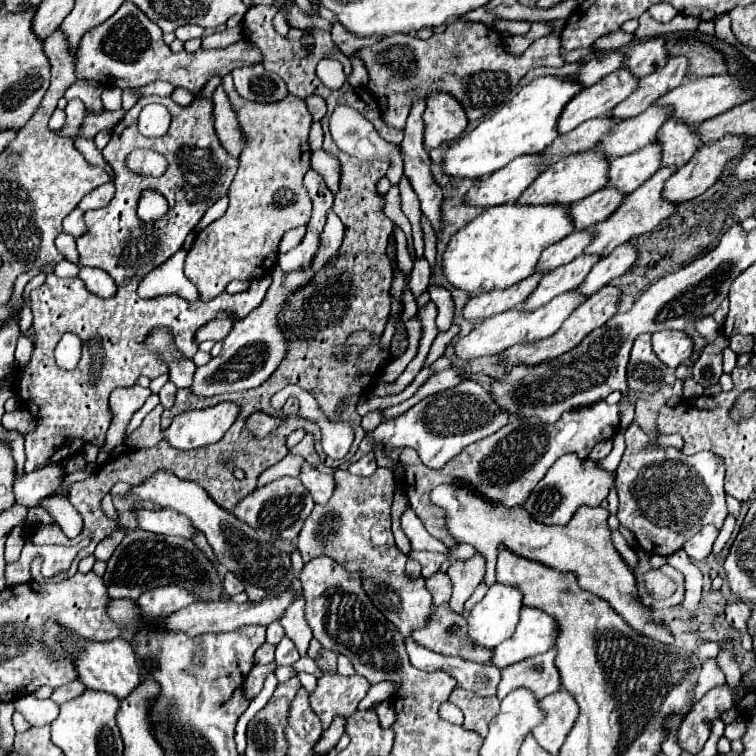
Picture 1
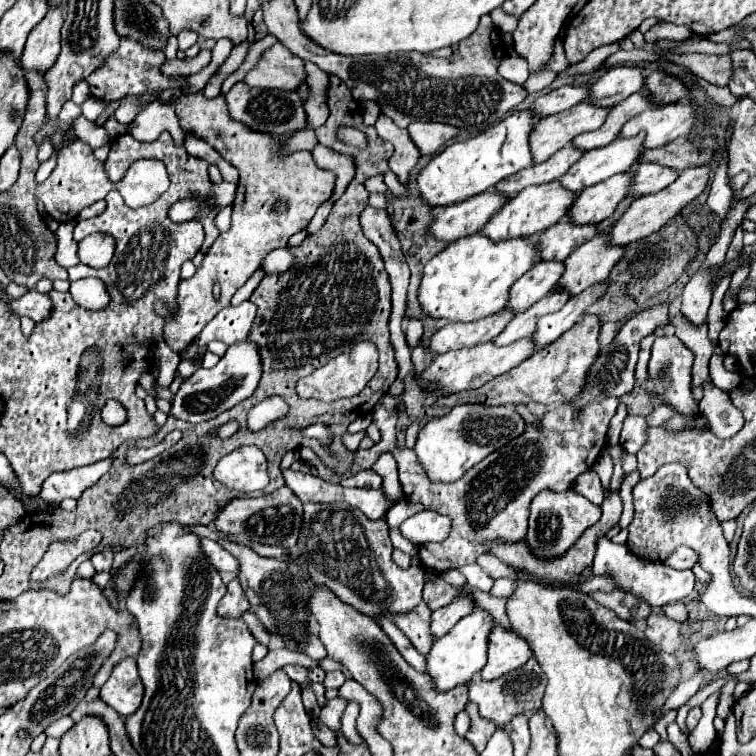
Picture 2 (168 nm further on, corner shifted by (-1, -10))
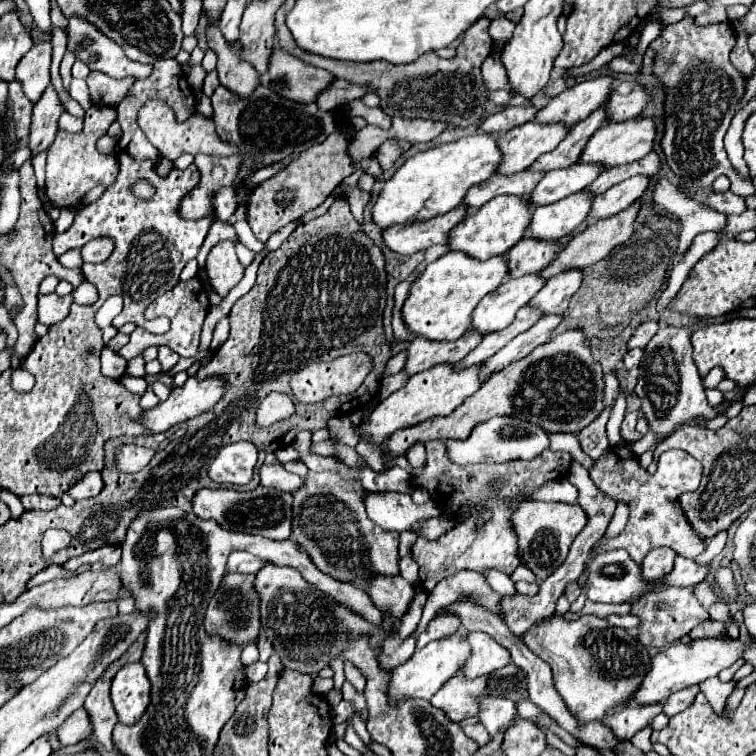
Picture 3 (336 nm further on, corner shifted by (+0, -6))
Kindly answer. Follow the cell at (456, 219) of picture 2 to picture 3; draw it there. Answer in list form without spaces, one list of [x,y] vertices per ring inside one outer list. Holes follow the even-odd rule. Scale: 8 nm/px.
[[[460,206],[444,216],[436,216],[422,224],[392,226],[382,232],[382,240],[392,252],[396,252],[400,256],[412,256],[420,250],[426,250],[428,246],[446,244],[450,230],[456,224],[460,224],[466,214],[468,214],[468,210],[464,206]]]

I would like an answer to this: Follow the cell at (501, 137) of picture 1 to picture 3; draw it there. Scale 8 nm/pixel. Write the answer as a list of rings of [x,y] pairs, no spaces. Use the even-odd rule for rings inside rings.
[[[474,134],[458,142],[440,144],[408,158],[384,184],[372,206],[372,222],[390,228],[404,222],[422,222],[454,210],[468,188],[492,176],[502,160],[502,152],[492,134]]]

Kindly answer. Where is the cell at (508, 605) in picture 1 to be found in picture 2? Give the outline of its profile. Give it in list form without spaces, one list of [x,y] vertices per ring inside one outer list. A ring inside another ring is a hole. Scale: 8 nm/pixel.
[[[473,608],[473,612],[461,618],[447,636],[435,640],[425,660],[427,660],[427,674],[435,680],[439,690],[451,690],[457,684],[469,682],[471,676],[485,666],[485,656],[489,650],[489,632],[493,628],[495,628],[493,616],[487,610]]]

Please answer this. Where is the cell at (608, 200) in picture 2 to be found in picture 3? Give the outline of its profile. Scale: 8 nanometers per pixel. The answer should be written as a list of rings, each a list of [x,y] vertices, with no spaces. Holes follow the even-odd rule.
[[[576,192],[564,200],[558,200],[556,204],[538,206],[532,212],[526,238],[560,240],[568,236],[576,226],[580,226],[586,220],[592,198],[594,196],[586,192]]]

